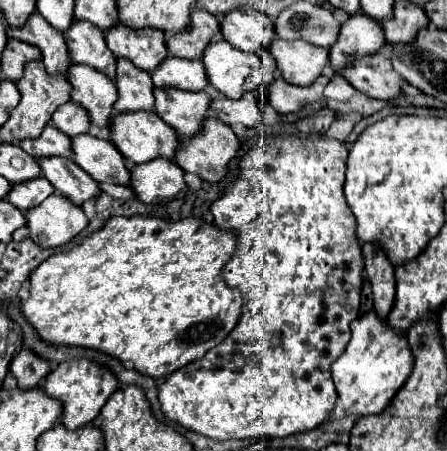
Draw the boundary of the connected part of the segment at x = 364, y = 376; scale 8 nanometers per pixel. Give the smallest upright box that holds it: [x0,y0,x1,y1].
[329,311,413,421]

